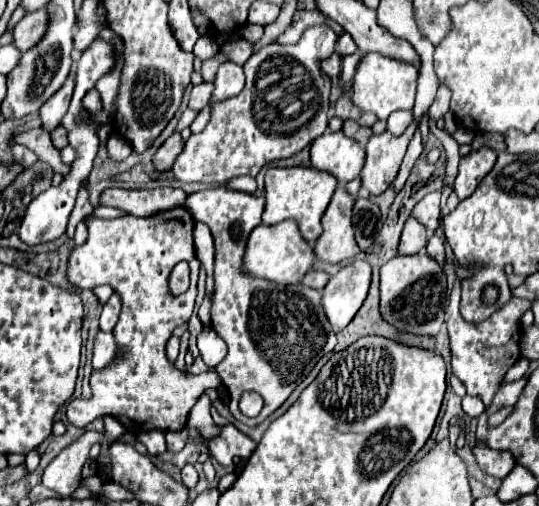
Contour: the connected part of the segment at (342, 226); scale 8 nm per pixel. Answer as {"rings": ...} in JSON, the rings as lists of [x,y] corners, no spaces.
{"rings":[[[338,186],[332,202],[322,218],[324,234],[314,244],[314,252],[318,260],[338,264],[346,258],[358,256],[360,248],[354,240],[354,228],[352,228],[352,206],[356,198],[346,192],[344,186]]]}

